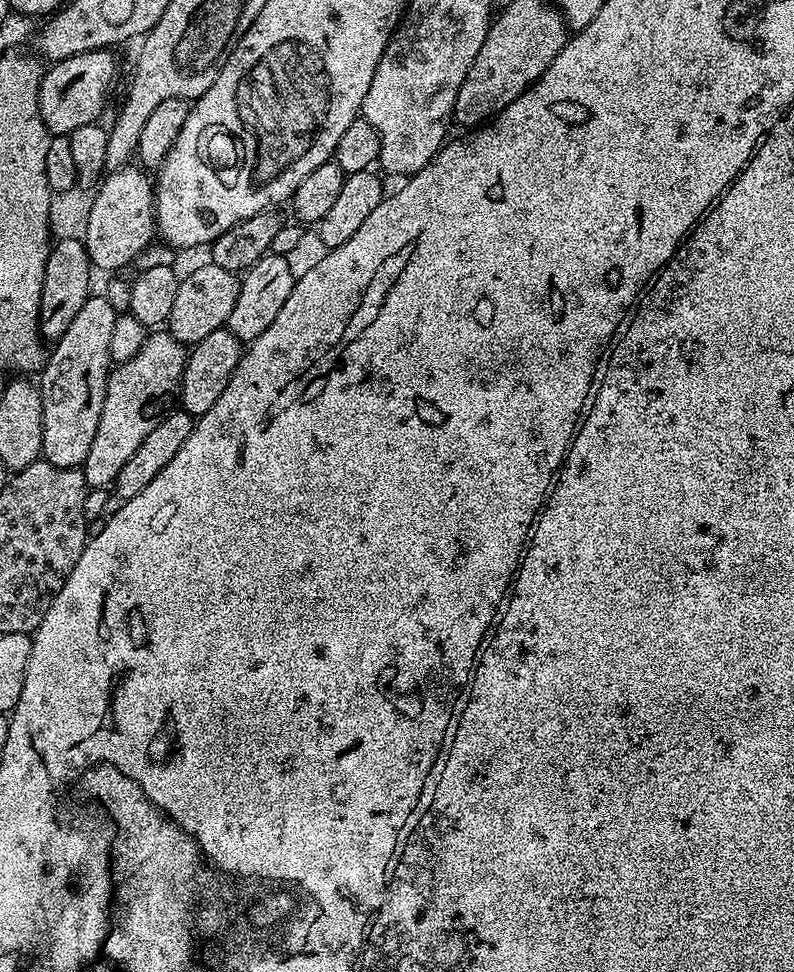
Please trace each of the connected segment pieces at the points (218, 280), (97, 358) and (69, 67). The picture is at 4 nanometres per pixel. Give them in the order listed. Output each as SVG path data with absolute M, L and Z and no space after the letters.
M211 262L198 265L193 272L183 273L180 276L178 295L174 297L174 307L166 321L167 331L178 342L191 346L214 334L214 330L225 327L234 310L234 302L238 302L240 281L241 277L237 273L222 270L222 266Z
M89 296L82 310L70 322L66 334L55 341L56 348L47 353L44 367L39 373L38 387L42 398L42 456L59 468L80 468L90 446L94 446L94 434L98 434L98 418L102 418L102 402L106 398L106 386L112 359L110 358L110 337L114 331L114 322L118 309L104 296Z
M108 50L99 52L87 52L86 54L74 54L65 60L55 61L52 68L40 77L40 89L38 90L38 110L42 114L42 122L48 127L52 136L68 136L78 126L97 123L104 112L104 103L108 100L108 91L116 80L116 60L113 53Z

